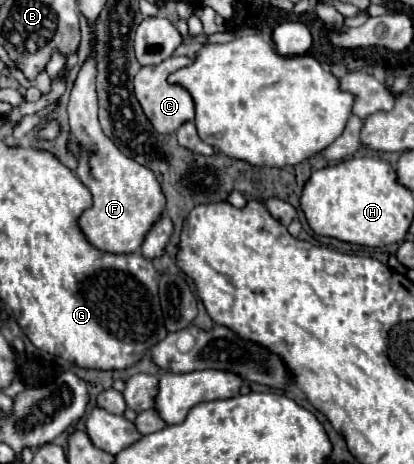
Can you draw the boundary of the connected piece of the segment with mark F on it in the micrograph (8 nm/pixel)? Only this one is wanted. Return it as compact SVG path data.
M96 52L88 54L70 90L68 120L70 120L70 134L78 144L82 144L76 174L82 180L82 184L90 188L94 198L94 206L80 216L82 232L88 236L90 244L94 244L102 252L110 254L138 252L146 234L160 220L164 212L164 194L156 176L142 164L136 164L136 160L124 156L112 144L112 140L104 136L98 124Z

